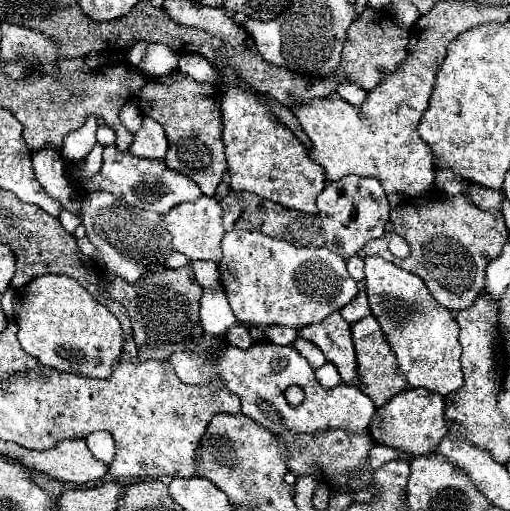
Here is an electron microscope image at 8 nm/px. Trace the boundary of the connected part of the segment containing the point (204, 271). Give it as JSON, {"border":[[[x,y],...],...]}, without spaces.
{"border":[[[192,261],[192,269],[194,269],[194,275],[196,275],[198,283],[204,289],[222,289],[220,273],[218,273],[216,263],[210,263],[210,261]]]}

